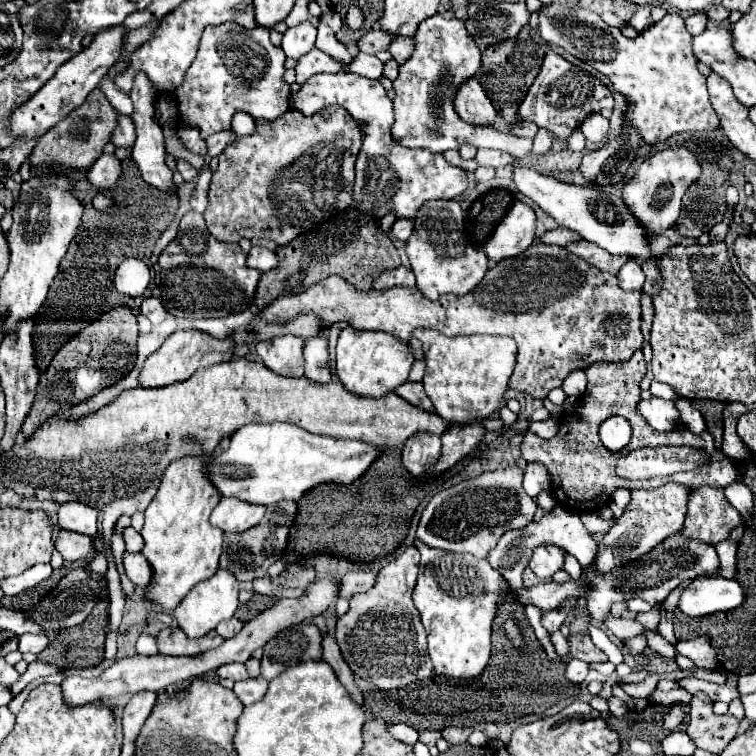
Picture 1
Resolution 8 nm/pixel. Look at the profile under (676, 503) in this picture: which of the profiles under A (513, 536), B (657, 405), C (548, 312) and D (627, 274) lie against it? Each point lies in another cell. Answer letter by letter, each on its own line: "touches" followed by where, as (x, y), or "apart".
A: touches (596, 552)
B: apart
C: apart
D: apart

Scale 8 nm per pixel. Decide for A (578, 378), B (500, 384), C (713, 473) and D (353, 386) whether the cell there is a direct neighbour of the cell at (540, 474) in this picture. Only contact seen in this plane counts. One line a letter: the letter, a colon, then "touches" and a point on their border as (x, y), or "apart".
A: apart
B: apart
C: touches (545, 467)
D: apart

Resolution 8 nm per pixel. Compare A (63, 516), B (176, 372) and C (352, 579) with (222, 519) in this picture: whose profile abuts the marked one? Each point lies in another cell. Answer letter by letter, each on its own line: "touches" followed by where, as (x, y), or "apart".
A: apart
B: apart
C: apart

